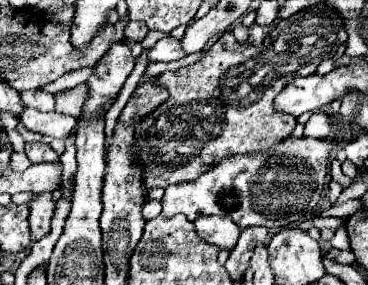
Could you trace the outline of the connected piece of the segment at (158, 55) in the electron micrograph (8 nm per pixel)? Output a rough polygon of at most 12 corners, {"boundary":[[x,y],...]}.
{"boundary":[[174,37],[160,39],[148,51],[150,61],[174,61],[186,53]]}

